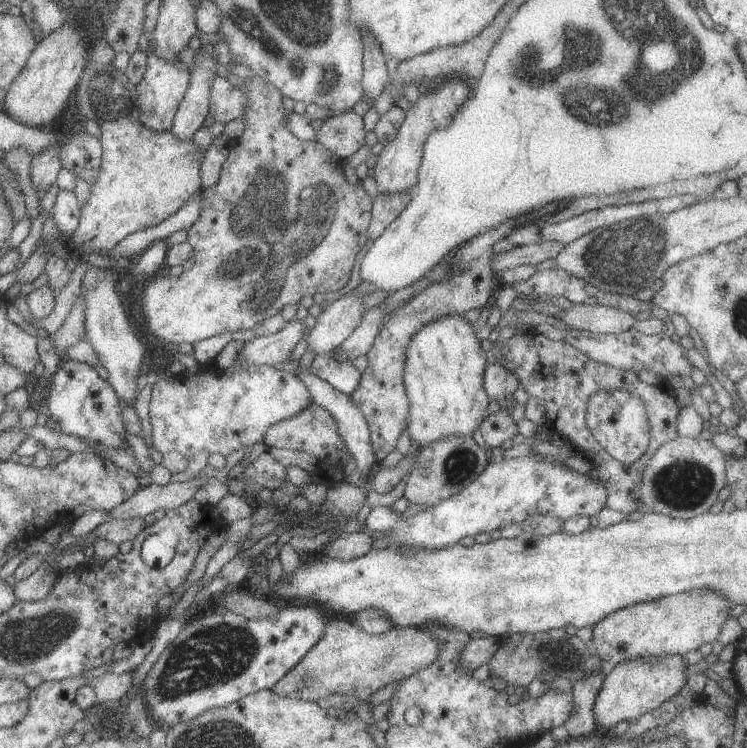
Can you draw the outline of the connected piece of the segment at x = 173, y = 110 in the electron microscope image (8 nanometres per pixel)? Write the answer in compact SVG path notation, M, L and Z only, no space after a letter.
M149 52L148 67L140 84L137 85L139 120L146 128L154 131L168 131L173 128L173 121L177 114L180 102L184 99L186 90L190 85L190 72L186 66L178 62L164 62L156 54Z

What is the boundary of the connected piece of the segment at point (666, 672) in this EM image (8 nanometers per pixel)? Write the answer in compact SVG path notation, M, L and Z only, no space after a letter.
M683 656L644 657L628 660L616 665L606 675L604 685L596 696L592 712L598 727L610 731L619 722L637 720L643 714L670 701L672 697L685 692L687 664Z

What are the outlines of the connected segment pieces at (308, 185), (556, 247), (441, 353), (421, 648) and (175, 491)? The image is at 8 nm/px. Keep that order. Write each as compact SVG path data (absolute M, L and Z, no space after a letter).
M254 75L247 78L239 87L242 92L246 92L246 98L248 98L246 112L241 117L244 121L244 132L238 138L230 140L230 154L222 164L222 173L218 184L212 188L203 189L198 195L200 204L202 204L202 212L200 212L198 220L188 230L187 240L187 243L194 248L193 259L195 259L195 263L190 263L180 277L157 278L142 290L139 304L147 330L160 342L164 342L166 346L180 346L184 343L194 344L225 332L254 329L260 322L266 322L270 317L280 313L287 304L298 305L305 296L334 293L344 288L350 282L352 266L356 262L358 252L368 242L367 231L370 222L372 222L373 198L368 196L363 184L360 182L358 185L354 185L348 182L343 170L343 160L338 158L334 152L324 148L317 141L302 141L288 130L286 116L288 116L289 111L284 108L282 102L284 98L276 86L272 86L270 82Z
M545 241L532 245L516 246L513 250L506 252L494 252L492 254L492 270L495 273L504 272L504 270L516 268L522 265L537 265L547 259L554 259L562 250L564 244L560 242Z
M462 314L442 316L414 334L403 377L410 402L405 430L414 447L424 448L440 438L472 436L482 426L492 400L483 386L487 366L476 330Z
M333 615L326 620L326 627L323 638L270 688L272 692L306 702L317 702L330 694L368 700L377 690L389 683L401 682L438 658L440 642L420 627L393 627L381 634L369 634L354 623Z
M196 477L180 483L171 481L166 486L151 483L150 486L139 489L129 500L112 510L108 519L143 518L158 510L166 512L171 508L175 509L191 500L208 480L210 478Z

